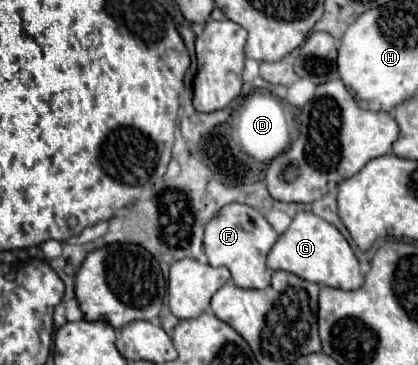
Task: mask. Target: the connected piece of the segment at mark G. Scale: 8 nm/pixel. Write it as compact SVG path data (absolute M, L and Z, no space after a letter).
M298 213L292 219L292 225L278 237L274 247L268 253L268 267L272 271L288 271L304 281L316 283L316 285L328 285L336 289L360 289L364 275L360 271L358 259L350 247L350 243L344 239L344 235L330 223L326 223L322 217L314 213Z

